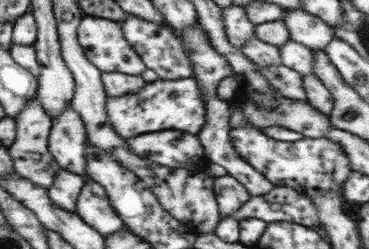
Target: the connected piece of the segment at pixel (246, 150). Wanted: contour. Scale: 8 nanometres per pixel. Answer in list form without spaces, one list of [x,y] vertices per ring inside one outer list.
[[[256,126],[230,128],[228,134],[235,151],[249,165],[269,179],[274,187],[294,188],[297,192],[312,196],[327,193],[327,191],[339,193],[353,171],[342,147],[325,137],[304,137],[297,141],[279,141],[269,137]]]

